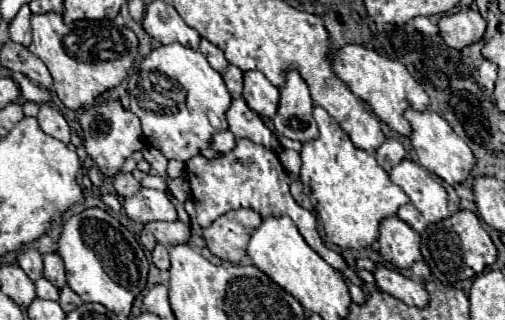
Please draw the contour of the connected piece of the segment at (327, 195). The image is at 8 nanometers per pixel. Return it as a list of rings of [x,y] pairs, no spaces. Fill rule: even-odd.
[[[315,106],[313,116],[319,126],[319,138],[303,144],[299,178],[309,190],[315,212],[323,222],[325,240],[339,248],[363,250],[377,240],[381,220],[393,216],[405,202],[409,202],[409,198],[391,182],[389,174],[377,164],[373,154],[353,146],[339,122],[321,106]]]

